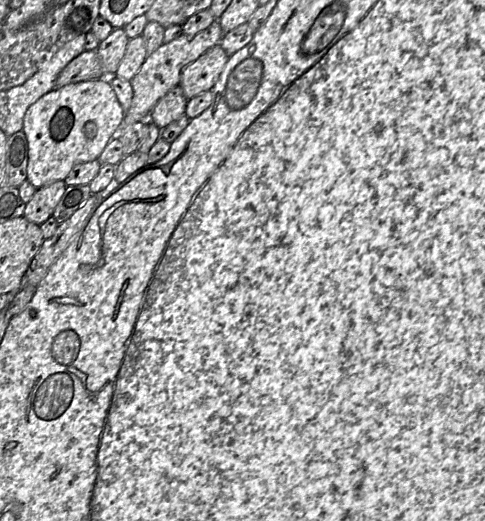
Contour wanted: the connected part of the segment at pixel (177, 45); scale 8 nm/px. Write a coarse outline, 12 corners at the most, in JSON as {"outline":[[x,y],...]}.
{"outline":[[217,20],[163,43],[130,80],[123,127],[146,121],[183,70],[220,44]]}

